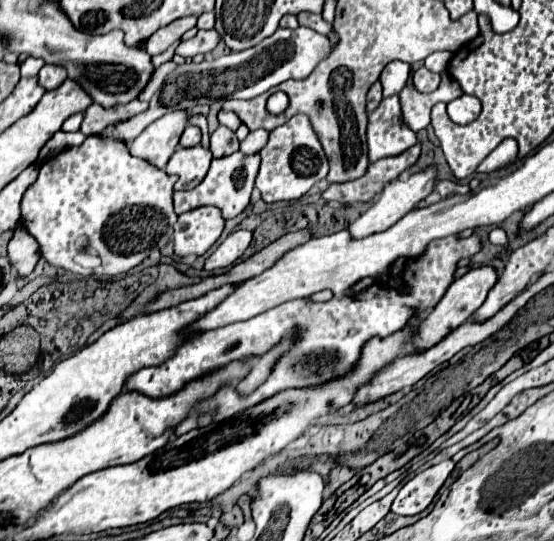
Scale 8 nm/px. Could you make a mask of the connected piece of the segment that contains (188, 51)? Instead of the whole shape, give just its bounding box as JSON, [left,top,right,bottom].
[177,29,219,57]

